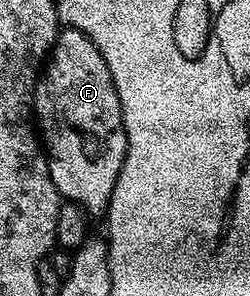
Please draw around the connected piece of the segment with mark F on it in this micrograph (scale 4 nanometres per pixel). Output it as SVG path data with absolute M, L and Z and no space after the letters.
M64 27L51 47L49 59L35 82L35 99L33 116L45 145L45 155L49 174L53 178L53 186L57 186L60 197L72 204L80 204L88 217L102 217L111 205L113 186L117 186L117 174L121 174L121 166L127 153L127 135L123 125L121 102L117 98L117 90L113 78L109 74L109 66L105 66L105 58L101 58L101 50L93 46L93 42L81 30Z

